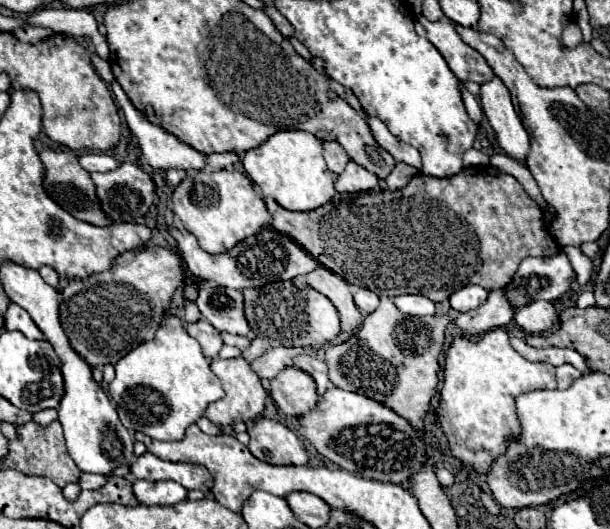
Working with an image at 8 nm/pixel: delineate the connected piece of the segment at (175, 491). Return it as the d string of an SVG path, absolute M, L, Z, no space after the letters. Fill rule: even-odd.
M134 481L134 495L142 505L176 505L186 499L186 489L174 481Z

